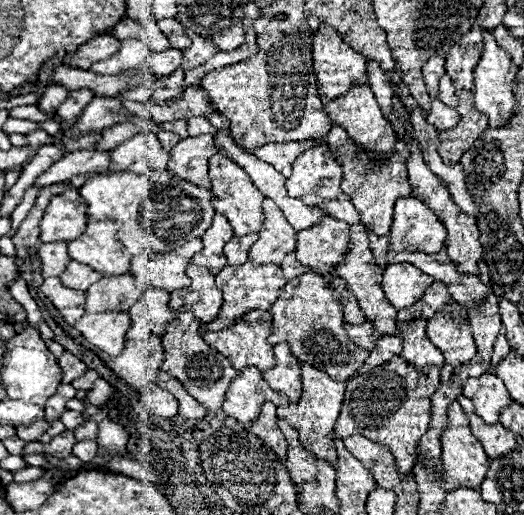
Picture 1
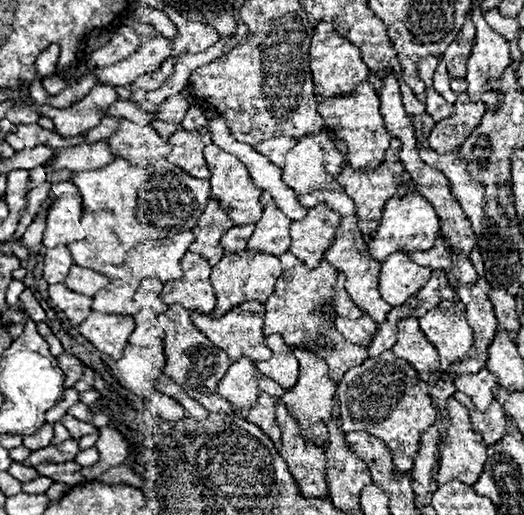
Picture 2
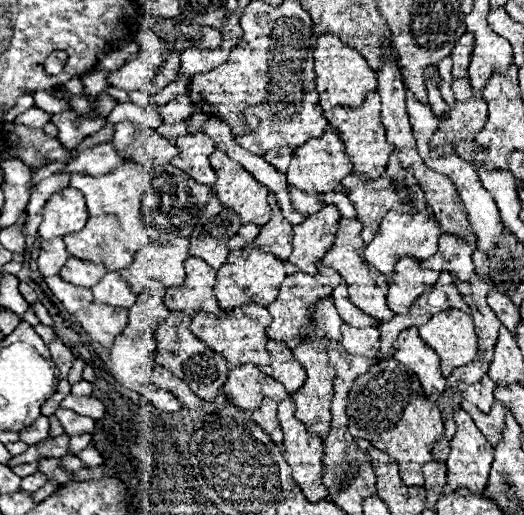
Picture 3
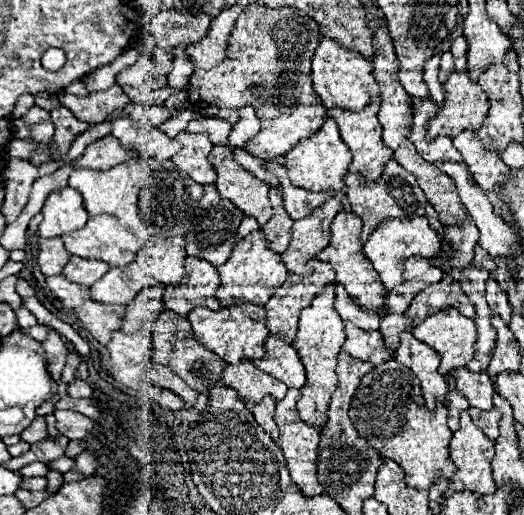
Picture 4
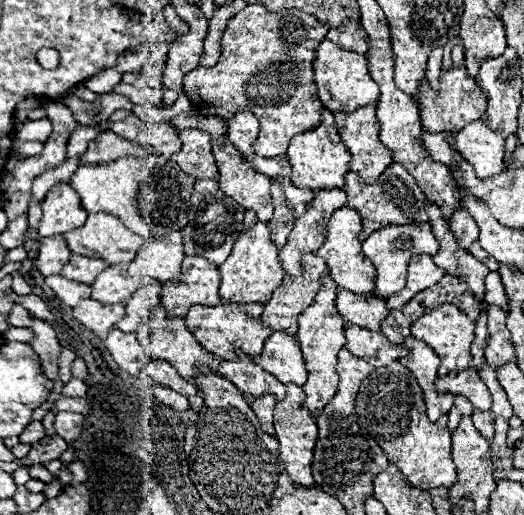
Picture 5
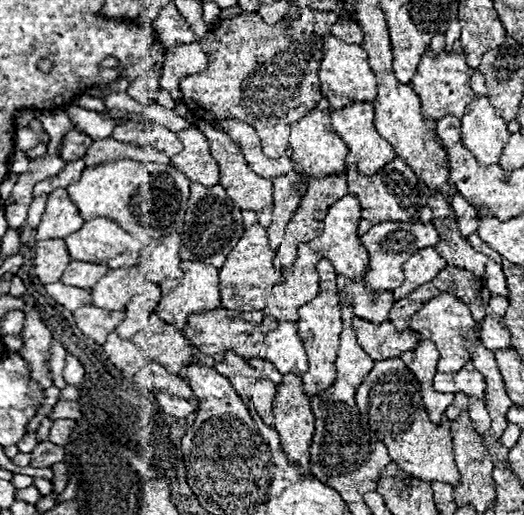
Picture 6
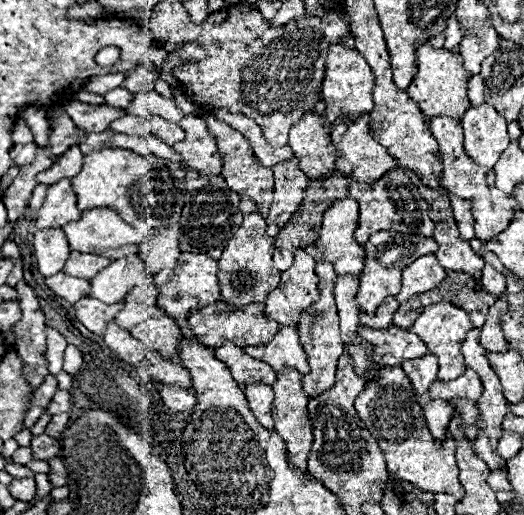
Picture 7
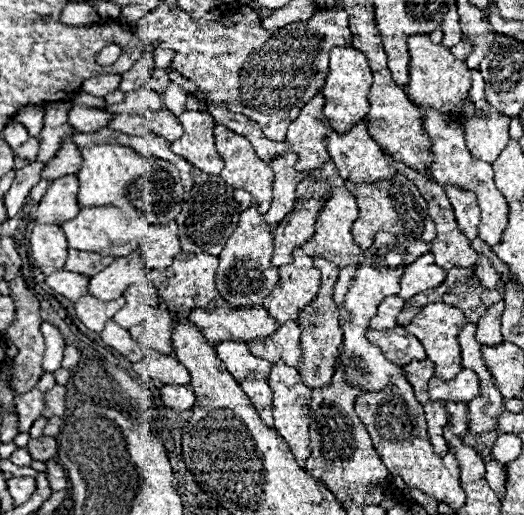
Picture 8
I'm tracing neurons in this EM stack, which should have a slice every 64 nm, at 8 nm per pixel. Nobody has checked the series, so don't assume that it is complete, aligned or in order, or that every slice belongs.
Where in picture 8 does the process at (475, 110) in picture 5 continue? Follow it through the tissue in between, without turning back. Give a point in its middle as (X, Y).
(437, 81)

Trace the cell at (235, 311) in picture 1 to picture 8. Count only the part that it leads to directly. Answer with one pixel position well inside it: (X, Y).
(245, 276)

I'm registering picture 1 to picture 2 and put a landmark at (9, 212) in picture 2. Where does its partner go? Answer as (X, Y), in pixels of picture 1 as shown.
(5, 205)

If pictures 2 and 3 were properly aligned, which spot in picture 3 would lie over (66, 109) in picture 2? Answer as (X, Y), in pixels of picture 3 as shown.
(70, 116)

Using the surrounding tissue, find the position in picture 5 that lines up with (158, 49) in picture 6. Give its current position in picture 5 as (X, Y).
(158, 42)

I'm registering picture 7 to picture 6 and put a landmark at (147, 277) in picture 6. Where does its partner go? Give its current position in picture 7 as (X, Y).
(147, 270)

